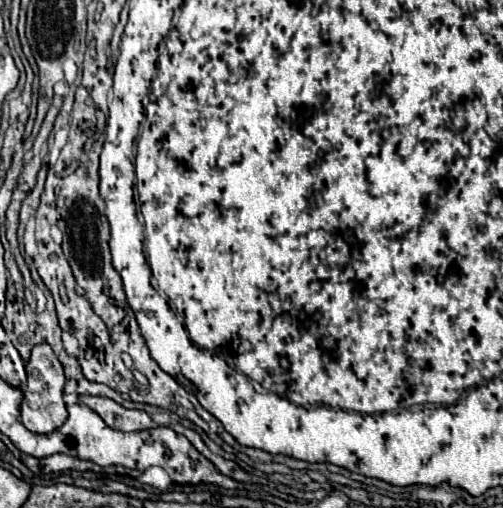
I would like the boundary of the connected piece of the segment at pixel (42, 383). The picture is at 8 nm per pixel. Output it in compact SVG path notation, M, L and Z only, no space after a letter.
M42 343L32 349L32 357L26 363L26 371L28 371L28 387L24 391L24 401L22 401L22 421L30 431L48 435L68 419L68 411L62 401L64 369L56 359L54 351L50 349L50 345Z

